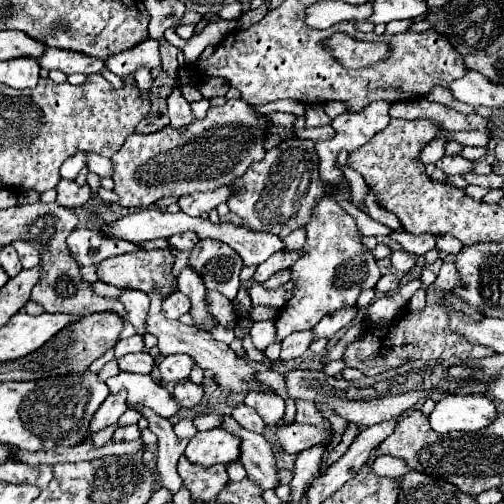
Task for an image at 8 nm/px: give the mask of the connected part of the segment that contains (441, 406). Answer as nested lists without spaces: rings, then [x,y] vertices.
[[[464,394],[442,398],[430,414],[430,426],[440,432],[478,432],[496,420],[496,404],[486,394]]]

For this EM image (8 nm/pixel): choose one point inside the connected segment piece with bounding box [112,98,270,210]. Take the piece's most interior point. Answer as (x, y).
(212, 152)

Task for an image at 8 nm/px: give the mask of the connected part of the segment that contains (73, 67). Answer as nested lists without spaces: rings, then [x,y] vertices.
[[[46,48],[44,56],[40,56],[38,64],[40,64],[40,68],[60,70],[64,74],[74,74],[74,72],[94,74],[94,72],[106,70],[106,64],[102,60],[84,56],[80,52],[68,52],[64,48]]]

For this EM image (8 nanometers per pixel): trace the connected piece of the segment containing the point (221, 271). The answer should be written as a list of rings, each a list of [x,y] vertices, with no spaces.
[[[212,238],[200,240],[190,252],[188,266],[198,272],[208,290],[216,290],[230,300],[236,298],[242,260],[228,244]]]

